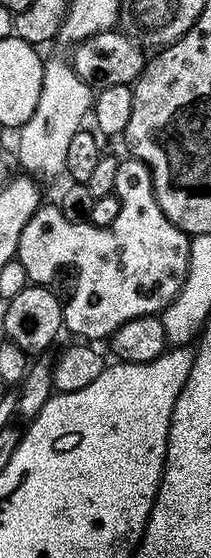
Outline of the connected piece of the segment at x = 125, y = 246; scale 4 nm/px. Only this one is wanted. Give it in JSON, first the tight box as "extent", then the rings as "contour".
{"extent":[16,169,190,340],"contour":[[[144,169],[136,171],[132,180],[122,187],[122,202],[118,217],[114,217],[111,227],[95,227],[87,221],[75,223],[61,213],[59,206],[41,205],[26,221],[26,229],[18,237],[16,258],[22,269],[26,269],[29,284],[48,285],[56,271],[63,267],[76,270],[76,284],[72,296],[63,304],[64,327],[80,339],[107,340],[119,331],[126,321],[134,321],[143,315],[159,316],[176,298],[183,282],[186,281],[187,266],[190,264],[190,236],[168,220],[166,213],[154,197],[154,185],[150,173]]]}

